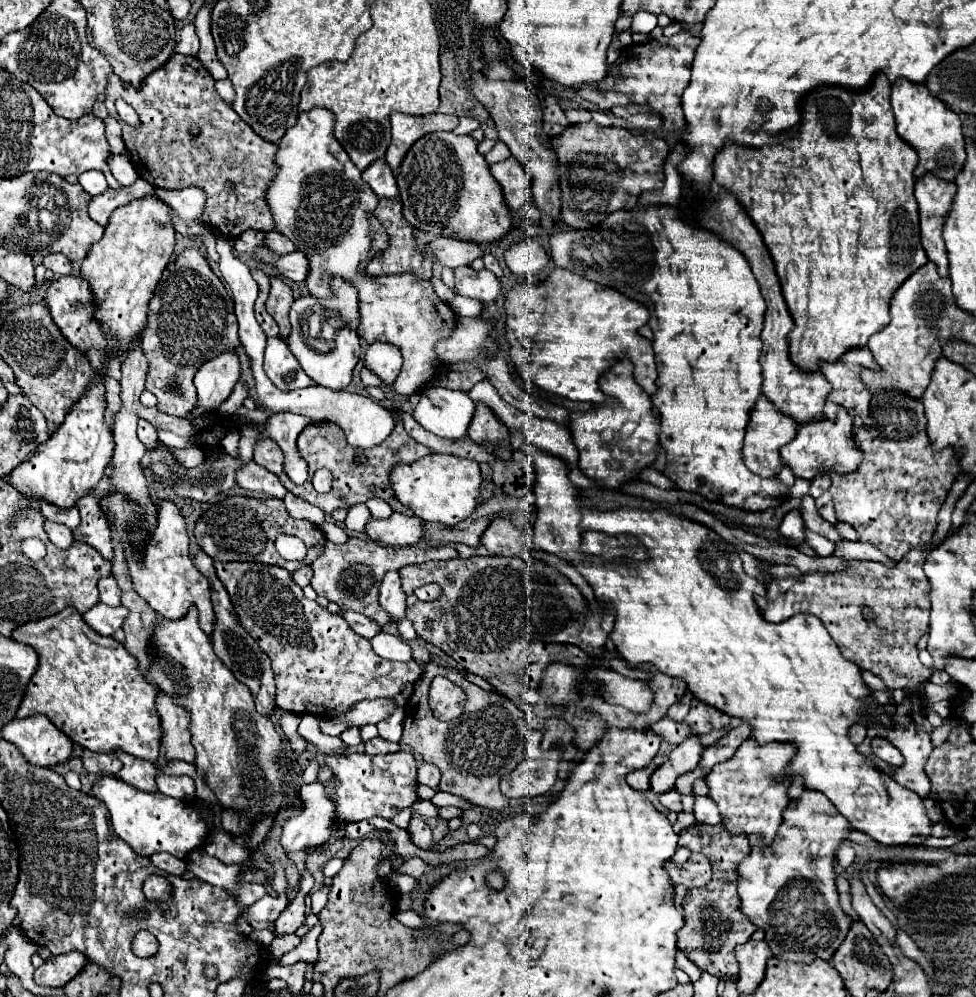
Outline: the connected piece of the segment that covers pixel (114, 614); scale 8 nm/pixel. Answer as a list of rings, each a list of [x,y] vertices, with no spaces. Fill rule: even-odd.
[[[97,604],[89,612],[85,612],[83,618],[101,636],[113,636],[113,632],[117,628],[121,628],[121,624],[125,622],[125,616],[127,616],[125,606],[113,608],[113,606],[107,606],[107,604]]]

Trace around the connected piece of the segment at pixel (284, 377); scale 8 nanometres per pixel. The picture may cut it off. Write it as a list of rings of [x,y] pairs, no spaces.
[[[277,336],[267,338],[263,368],[265,368],[265,374],[269,376],[269,380],[283,392],[311,386],[309,376],[301,370],[299,362],[289,352],[289,346]]]

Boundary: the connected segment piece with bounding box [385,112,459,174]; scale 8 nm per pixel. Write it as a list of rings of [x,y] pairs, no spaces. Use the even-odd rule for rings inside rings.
[[[395,112],[391,116],[391,144],[385,152],[385,162],[397,174],[407,150],[425,134],[439,130],[453,130],[459,118],[451,114],[427,114],[427,116],[409,116]]]

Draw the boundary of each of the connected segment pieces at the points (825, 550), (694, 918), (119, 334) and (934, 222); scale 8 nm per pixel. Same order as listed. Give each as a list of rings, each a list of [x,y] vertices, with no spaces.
[[[805,530],[805,536],[807,536],[807,544],[819,554],[819,556],[831,556],[835,552],[835,544],[829,542],[827,538],[819,536],[817,532],[811,532],[811,530]]]
[[[693,824],[679,834],[679,846],[695,848],[705,854],[713,866],[713,880],[707,886],[691,888],[681,900],[683,928],[677,932],[677,948],[703,972],[713,974],[719,980],[737,978],[739,964],[735,958],[735,946],[743,944],[757,930],[751,920],[739,908],[737,896],[737,866],[749,854],[749,840],[745,836],[733,836],[723,830],[721,824]]]
[[[145,196],[117,208],[105,226],[103,238],[93,244],[81,264],[81,276],[89,282],[93,302],[97,304],[93,318],[111,338],[103,352],[105,358],[123,358],[145,330],[147,304],[175,248],[175,230],[169,210],[171,208],[155,196]]]
[[[931,174],[915,182],[915,198],[919,204],[921,218],[921,242],[927,252],[927,258],[937,264],[941,276],[949,276],[947,250],[943,242],[943,224],[949,208],[953,204],[955,184],[943,182]]]

